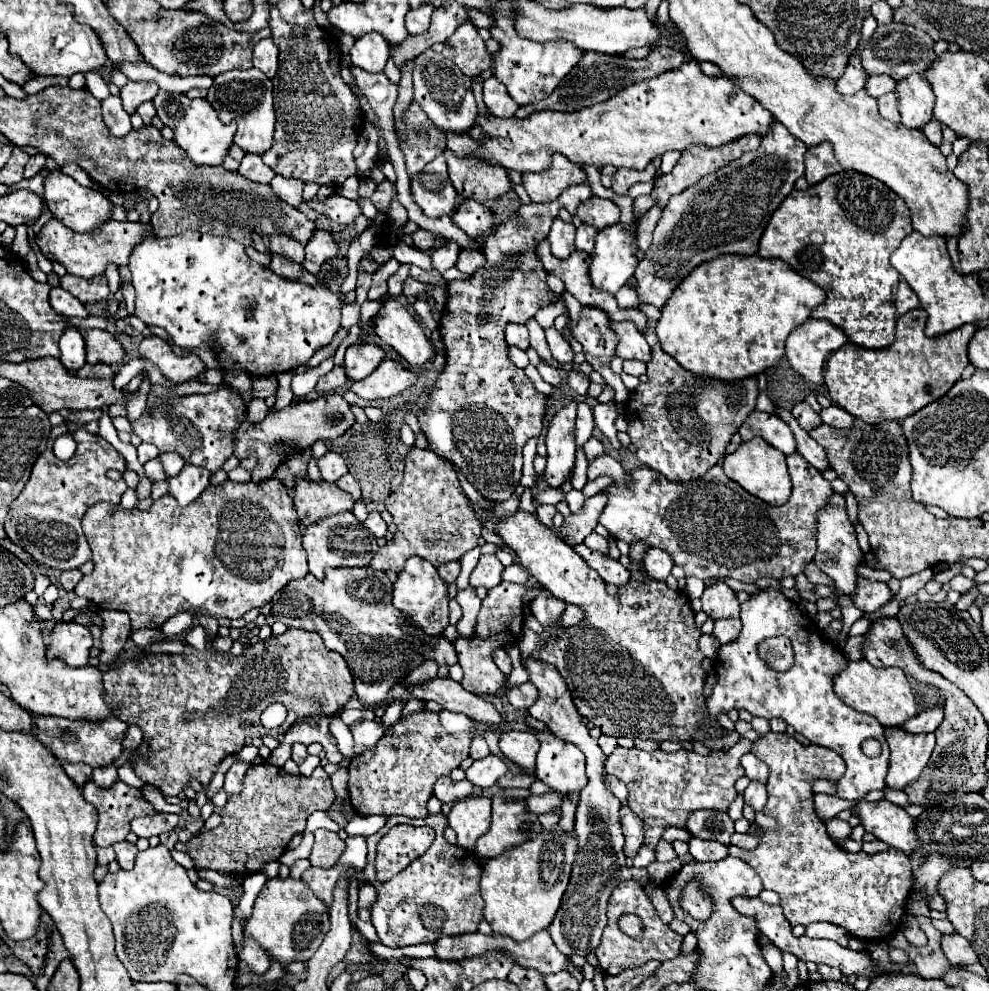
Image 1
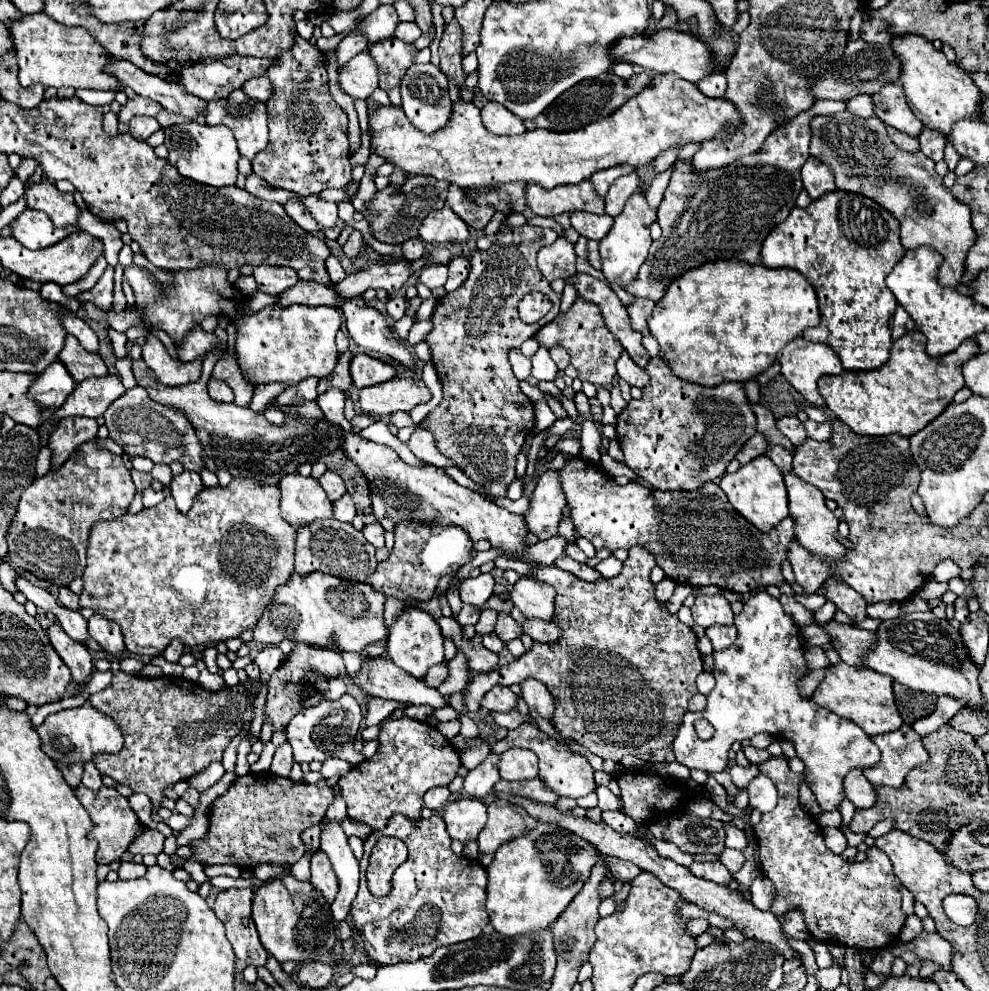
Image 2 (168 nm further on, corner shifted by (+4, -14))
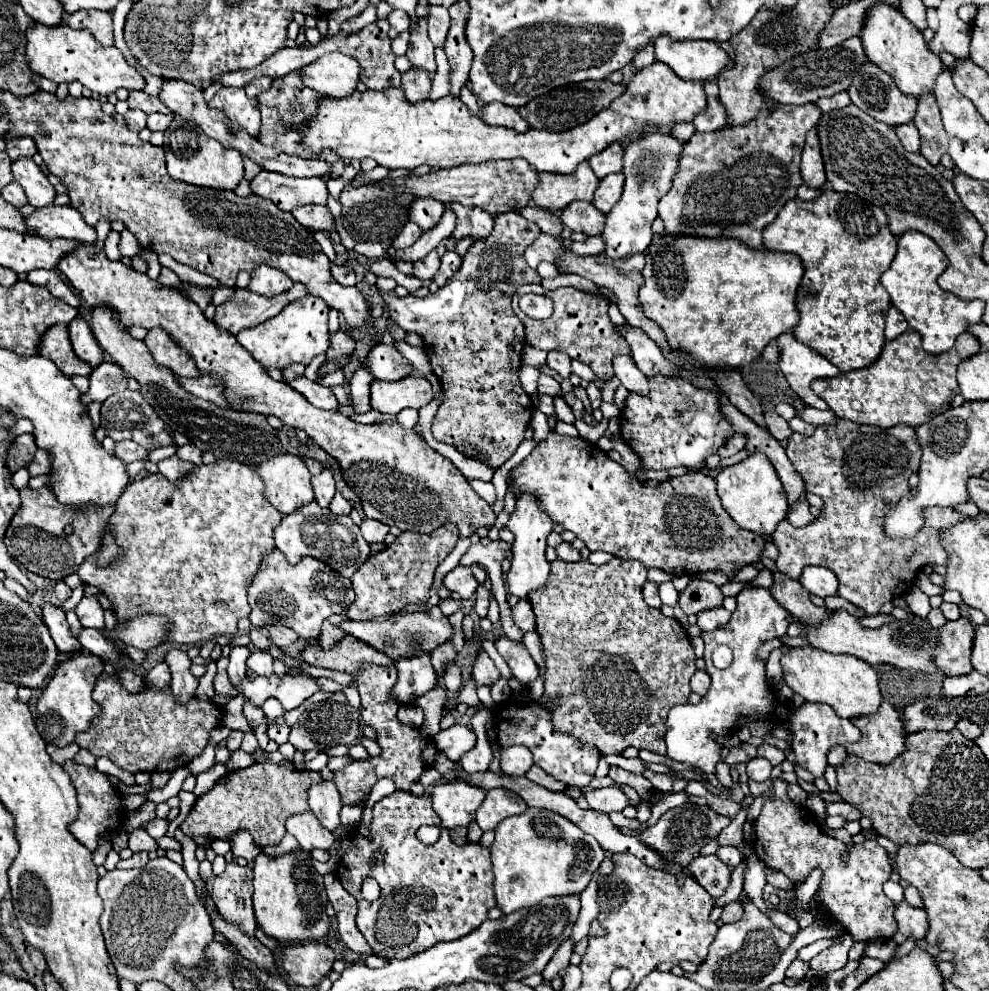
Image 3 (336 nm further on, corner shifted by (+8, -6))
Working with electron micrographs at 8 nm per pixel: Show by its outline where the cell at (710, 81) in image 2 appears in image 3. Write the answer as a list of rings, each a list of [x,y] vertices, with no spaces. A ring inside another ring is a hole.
[[[717,81],[705,83],[705,95],[707,95],[707,111],[697,113],[693,123],[695,123],[697,131],[717,131],[723,125],[727,125],[727,111],[723,107],[723,103],[719,101]]]

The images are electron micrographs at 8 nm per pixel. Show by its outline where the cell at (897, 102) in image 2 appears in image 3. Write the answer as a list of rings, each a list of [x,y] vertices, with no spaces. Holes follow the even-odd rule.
[[[865,63],[859,73],[855,73],[849,89],[847,89],[851,103],[857,105],[861,111],[869,113],[871,117],[875,117],[881,123],[887,125],[901,125],[901,123],[911,123],[915,109],[917,109],[917,99],[913,95],[903,95],[895,81],[891,79],[891,75],[887,75],[885,71],[881,71],[877,65],[873,63]]]

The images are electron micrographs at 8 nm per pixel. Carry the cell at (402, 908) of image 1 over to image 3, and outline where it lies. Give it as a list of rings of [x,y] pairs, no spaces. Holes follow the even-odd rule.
[[[395,791],[383,797],[373,805],[373,819],[369,823],[373,839],[369,841],[357,829],[349,829],[353,847],[341,855],[335,869],[343,889],[359,901],[357,929],[373,953],[385,959],[407,959],[435,943],[465,937],[497,905],[489,849],[481,843],[455,845],[445,827],[441,827],[441,837],[435,845],[423,845],[417,839],[421,825],[441,825],[429,795],[417,797],[409,791]],[[377,853],[381,853],[381,859],[377,859]],[[367,875],[375,877],[381,887],[381,895],[373,903],[361,895],[361,883]]]

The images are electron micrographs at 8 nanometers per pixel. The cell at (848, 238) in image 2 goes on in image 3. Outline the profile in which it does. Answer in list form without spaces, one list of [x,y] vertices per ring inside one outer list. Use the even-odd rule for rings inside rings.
[[[827,189],[813,201],[793,199],[785,203],[775,223],[763,233],[763,241],[769,251],[799,255],[807,269],[807,293],[797,293],[795,299],[799,311],[799,323],[793,329],[795,339],[823,355],[839,371],[875,363],[885,343],[885,311],[891,307],[879,277],[897,253],[897,239],[889,231],[883,209],[857,195]]]

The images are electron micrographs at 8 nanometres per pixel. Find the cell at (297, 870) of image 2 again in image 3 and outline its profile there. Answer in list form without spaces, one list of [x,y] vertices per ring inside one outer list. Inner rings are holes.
[[[311,811],[291,815],[291,819],[287,819],[287,831],[291,835],[295,835],[299,845],[307,851],[329,849],[335,843],[333,833],[325,831],[325,827],[321,827],[319,819]]]

